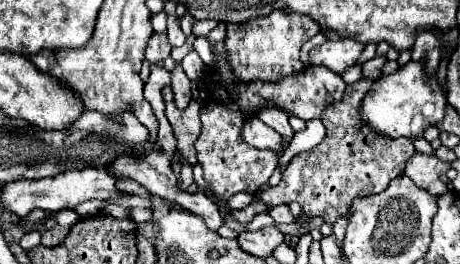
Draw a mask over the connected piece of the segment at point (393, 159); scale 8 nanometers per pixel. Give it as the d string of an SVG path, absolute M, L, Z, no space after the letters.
M358 80L346 88L340 102L324 108L320 116L322 124L326 126L324 140L316 148L294 156L288 168L282 172L278 186L256 194L268 208L298 202L306 216L322 216L324 222L334 224L350 210L356 196L380 194L388 188L390 180L398 178L404 172L404 162L416 152L412 140L372 138L372 134L364 134L364 130L360 130L360 124L356 122L356 118L360 118L360 102L370 86L370 80Z

